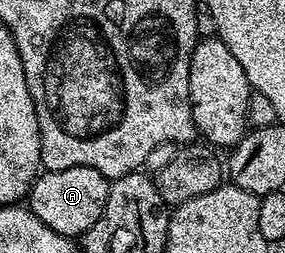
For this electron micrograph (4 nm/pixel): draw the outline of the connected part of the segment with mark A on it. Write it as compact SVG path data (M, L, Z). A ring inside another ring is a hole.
M77 166L67 170L46 170L39 173L28 195L28 208L57 234L81 236L104 212L110 182L96 168Z

